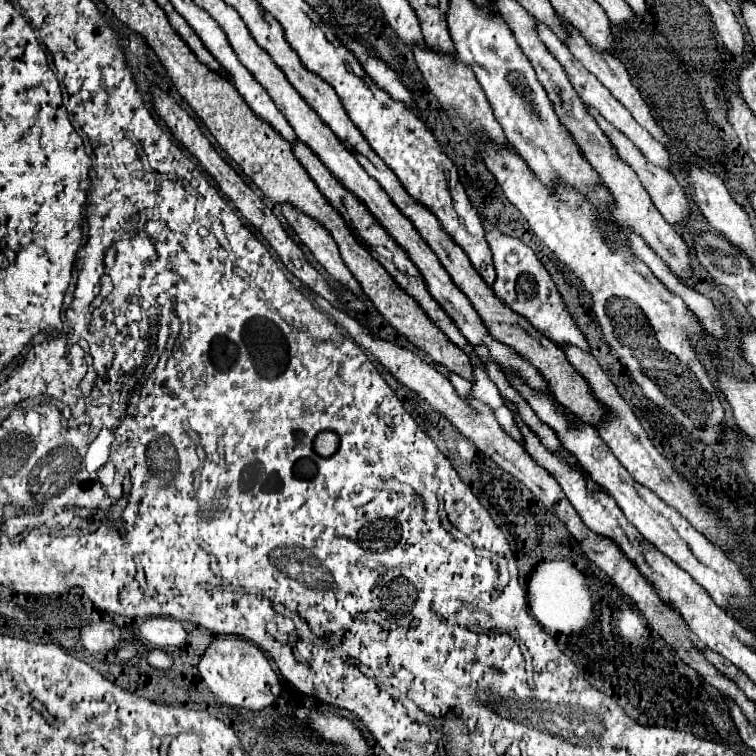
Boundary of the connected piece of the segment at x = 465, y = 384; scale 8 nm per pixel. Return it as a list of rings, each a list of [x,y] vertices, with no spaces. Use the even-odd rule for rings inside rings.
[[[450,374],[450,382],[452,382],[452,386],[456,388],[456,392],[460,392],[460,396],[468,396],[468,392],[470,392],[470,388],[472,388],[470,380],[466,380],[466,378],[462,378],[462,376],[456,376],[456,374]]]

